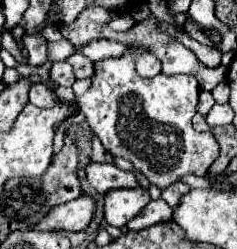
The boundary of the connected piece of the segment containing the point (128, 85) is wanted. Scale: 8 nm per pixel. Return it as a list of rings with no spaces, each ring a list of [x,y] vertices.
[[[142,45],[126,47],[128,51],[124,55],[94,63],[92,85],[78,99],[78,107],[86,115],[88,125],[110,155],[128,159],[160,189],[188,173],[204,175],[218,157],[218,141],[212,133],[198,133],[192,127],[200,93],[196,75],[156,75],[142,79],[136,73],[136,55],[148,49]]]

